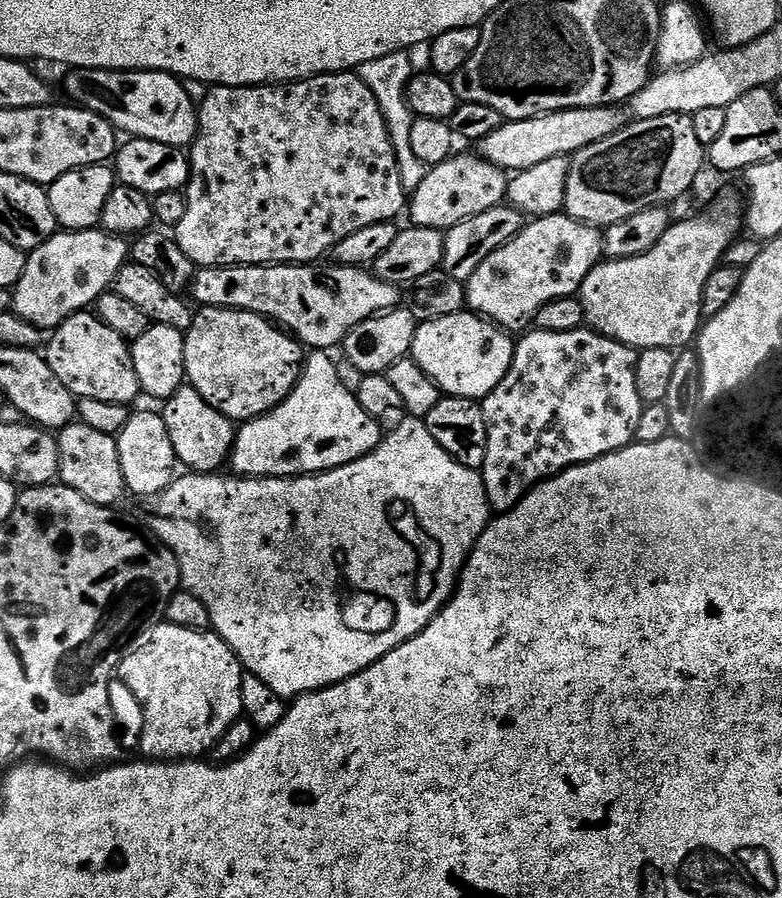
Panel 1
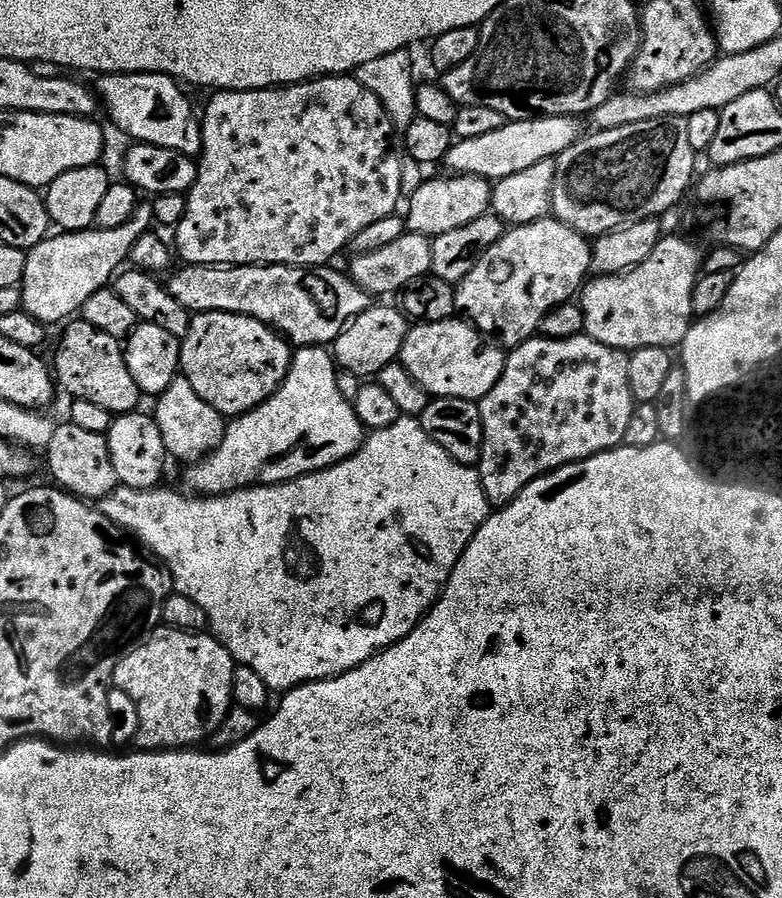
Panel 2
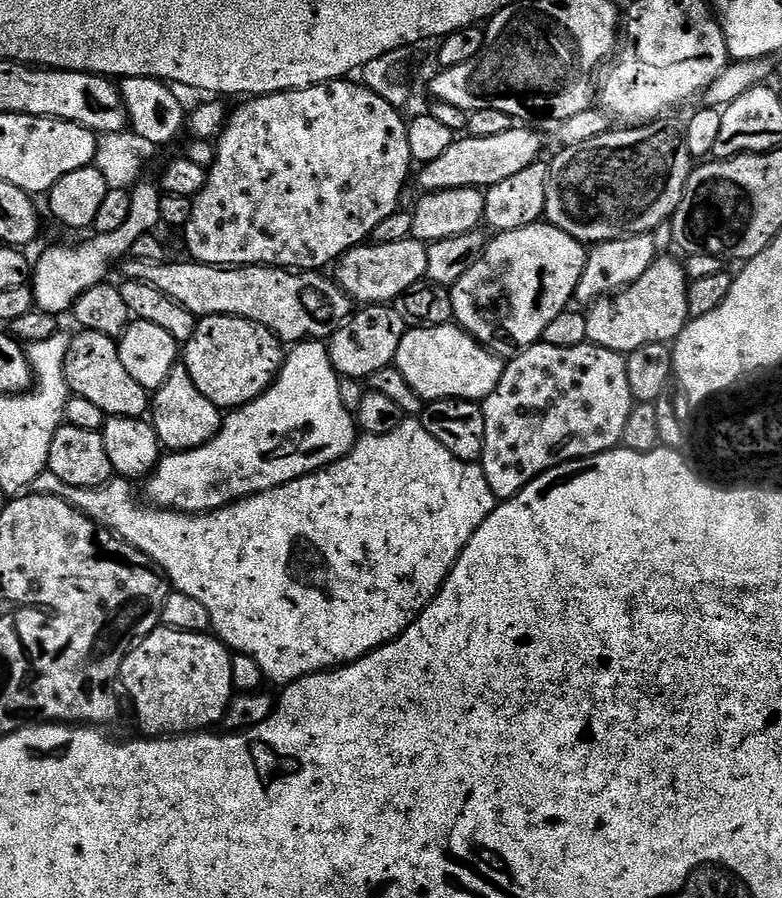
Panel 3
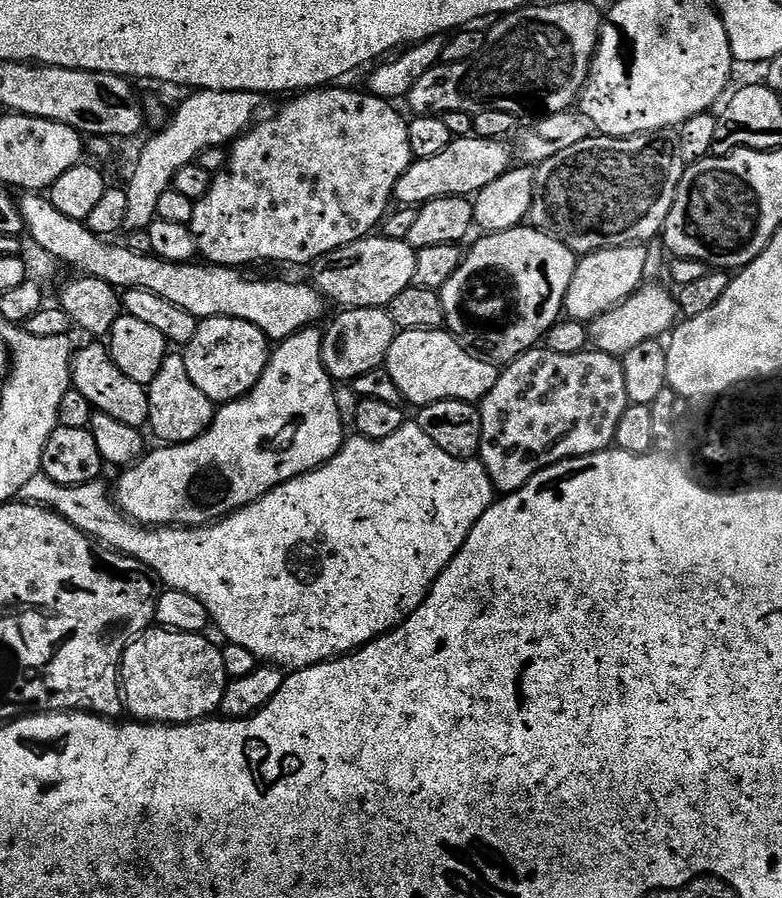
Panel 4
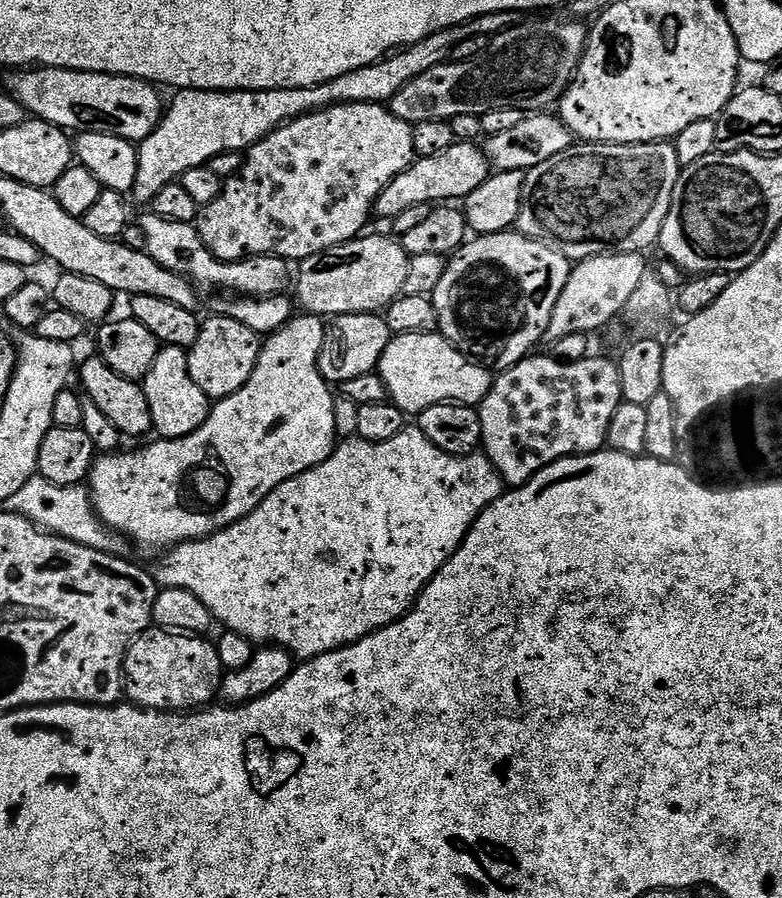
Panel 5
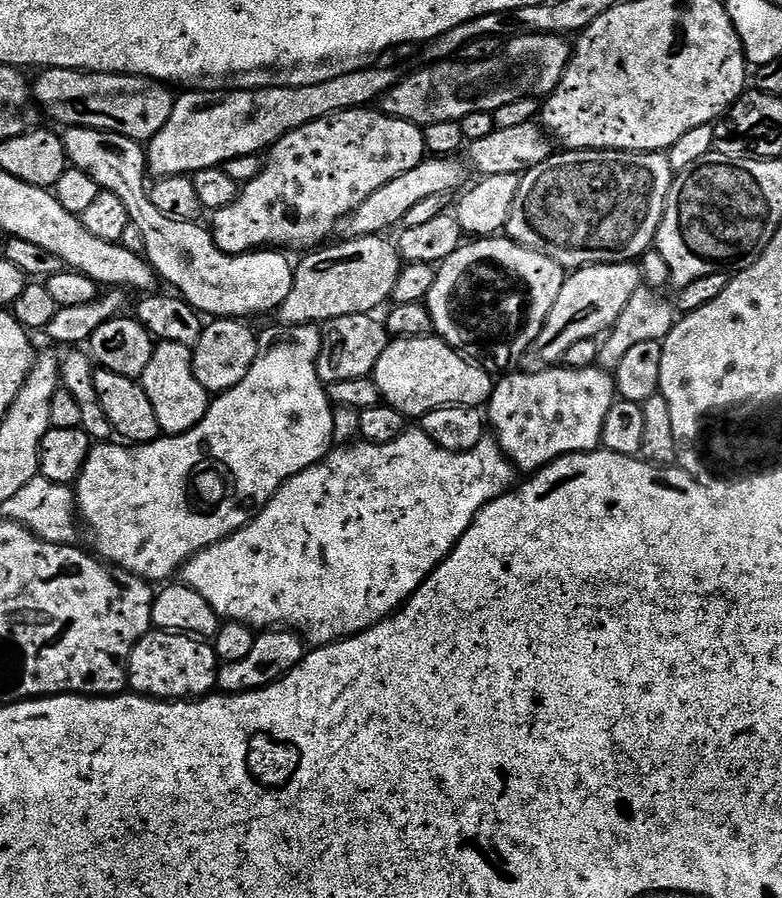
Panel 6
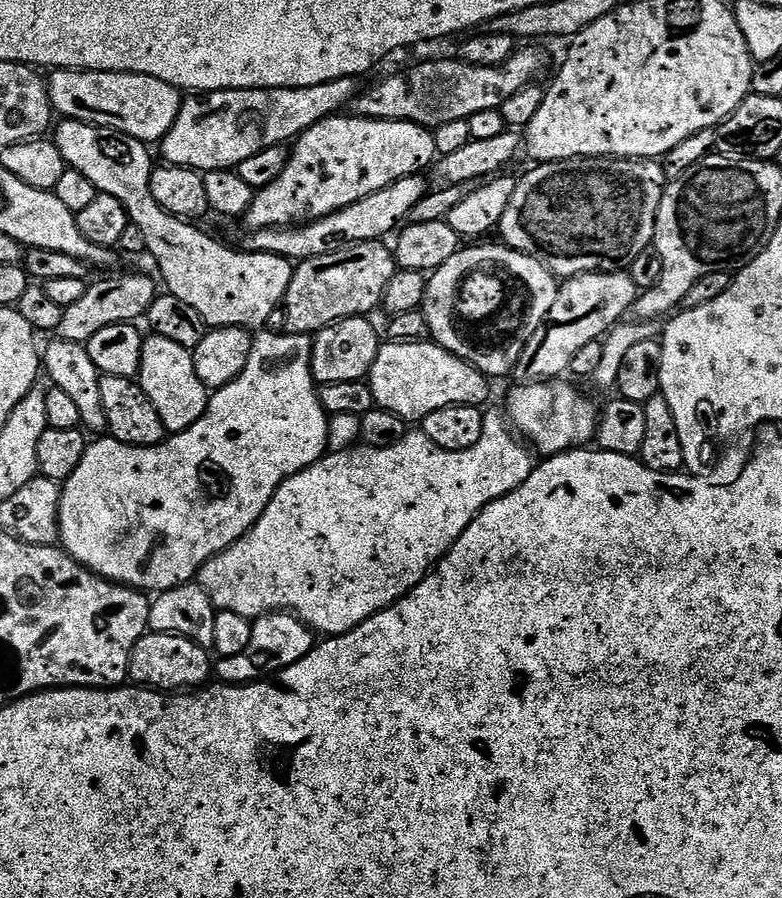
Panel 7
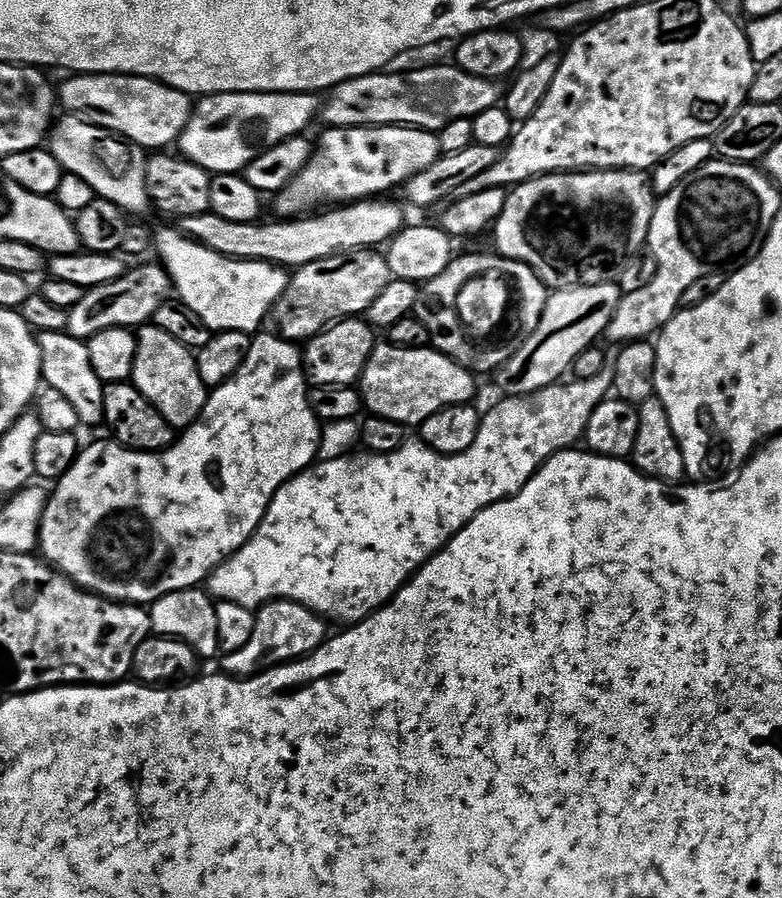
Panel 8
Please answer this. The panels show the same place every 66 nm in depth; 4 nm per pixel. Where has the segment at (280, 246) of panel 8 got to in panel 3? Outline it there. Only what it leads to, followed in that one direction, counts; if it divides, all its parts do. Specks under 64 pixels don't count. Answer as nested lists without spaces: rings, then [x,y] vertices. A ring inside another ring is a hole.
[[[512,126],[505,132],[493,136],[468,136],[458,138],[434,162],[423,165],[420,171],[420,184],[425,193],[454,190],[455,188],[478,188],[487,190],[498,182],[506,182],[513,174],[526,170],[526,166],[537,163],[540,156],[540,136],[531,132],[528,126]]]

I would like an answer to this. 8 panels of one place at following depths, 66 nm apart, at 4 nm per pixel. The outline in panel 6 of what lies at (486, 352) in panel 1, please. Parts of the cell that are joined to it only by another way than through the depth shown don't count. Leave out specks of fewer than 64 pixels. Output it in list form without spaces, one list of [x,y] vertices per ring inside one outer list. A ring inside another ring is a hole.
[[[435,335],[417,340],[392,340],[382,358],[378,358],[374,379],[381,401],[406,418],[419,418],[430,410],[450,406],[480,408],[487,405],[494,387],[493,373],[465,360]]]

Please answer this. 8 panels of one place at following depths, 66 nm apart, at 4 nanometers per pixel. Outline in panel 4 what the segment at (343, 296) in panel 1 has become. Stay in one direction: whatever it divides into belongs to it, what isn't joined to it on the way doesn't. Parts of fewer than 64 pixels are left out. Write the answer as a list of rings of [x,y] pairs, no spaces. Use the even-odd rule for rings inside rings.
[[[24,194],[19,197],[18,203],[20,205],[20,213],[24,219],[24,227],[27,235],[32,235],[32,240],[41,248],[44,252],[49,252],[56,260],[61,260],[64,264],[69,264],[72,268],[77,268],[77,273],[93,276],[94,278],[102,278],[102,282],[110,282],[110,286],[114,286],[118,290],[126,288],[141,288],[142,290],[150,290],[150,294],[158,294],[158,298],[166,298],[166,302],[174,302],[174,306],[182,306],[182,310],[186,310],[190,314],[196,316],[197,321],[209,320],[215,316],[229,316],[230,318],[238,318],[239,320],[245,320],[250,322],[254,326],[258,326],[258,330],[262,330],[268,335],[269,341],[279,342],[281,340],[289,340],[291,336],[296,332],[303,332],[306,328],[319,325],[320,319],[324,316],[324,307],[326,307],[326,301],[324,295],[320,293],[317,288],[313,288],[311,283],[304,282],[304,284],[291,284],[288,280],[255,280],[252,276],[243,276],[243,271],[235,268],[222,268],[219,266],[213,266],[207,262],[189,262],[186,264],[175,264],[169,260],[164,260],[161,256],[155,254],[135,253],[134,250],[130,250],[123,243],[112,244],[116,242],[109,242],[107,239],[95,236],[93,232],[88,229],[87,223],[75,220],[74,218],[66,218],[66,214],[61,214],[58,210],[54,210],[51,199],[44,194]]]

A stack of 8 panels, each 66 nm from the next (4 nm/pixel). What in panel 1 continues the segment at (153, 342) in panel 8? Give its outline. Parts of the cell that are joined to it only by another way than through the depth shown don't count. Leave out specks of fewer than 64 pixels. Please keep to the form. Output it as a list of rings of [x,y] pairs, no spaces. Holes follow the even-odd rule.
[[[181,386],[170,399],[163,401],[162,415],[166,422],[166,430],[170,434],[170,442],[174,444],[174,454],[185,469],[196,474],[216,474],[220,466],[229,461],[232,443],[236,440],[237,429],[233,421],[228,420],[198,390],[191,386]]]

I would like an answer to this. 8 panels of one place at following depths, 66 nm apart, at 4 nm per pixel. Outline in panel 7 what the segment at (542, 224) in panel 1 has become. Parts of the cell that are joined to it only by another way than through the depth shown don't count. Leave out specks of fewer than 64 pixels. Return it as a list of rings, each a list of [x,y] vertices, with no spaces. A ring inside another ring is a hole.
[[[480,242],[477,248],[461,247],[460,251],[454,253],[450,258],[446,258],[446,262],[441,268],[437,268],[435,272],[427,277],[424,285],[424,302],[422,311],[426,322],[428,323],[429,337],[441,348],[447,350],[450,354],[454,354],[459,360],[465,360],[468,364],[473,364],[475,368],[482,373],[483,376],[495,378],[495,376],[511,377],[514,366],[518,362],[518,358],[522,358],[522,350],[526,346],[526,342],[530,342],[530,338],[534,338],[534,330],[538,330],[538,326],[542,326],[542,322],[546,318],[546,314],[550,314],[550,306],[554,306],[554,298],[558,291],[557,277],[549,272],[548,267],[533,258],[521,252],[516,252],[513,248],[505,246],[503,243],[484,244],[488,242]]]

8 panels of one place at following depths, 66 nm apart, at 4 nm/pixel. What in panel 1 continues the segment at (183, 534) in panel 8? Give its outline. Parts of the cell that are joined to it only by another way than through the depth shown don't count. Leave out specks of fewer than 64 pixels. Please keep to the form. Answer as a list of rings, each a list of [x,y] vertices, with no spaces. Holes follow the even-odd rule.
[[[324,350],[313,351],[305,359],[294,390],[276,408],[265,416],[239,425],[236,440],[232,443],[230,467],[240,478],[259,478],[262,476],[311,476],[317,472],[329,472],[335,468],[346,466],[366,454],[370,454],[379,446],[382,439],[381,421],[374,419],[362,406],[358,406],[358,398],[354,392],[346,390],[336,373],[337,361],[331,360]]]

